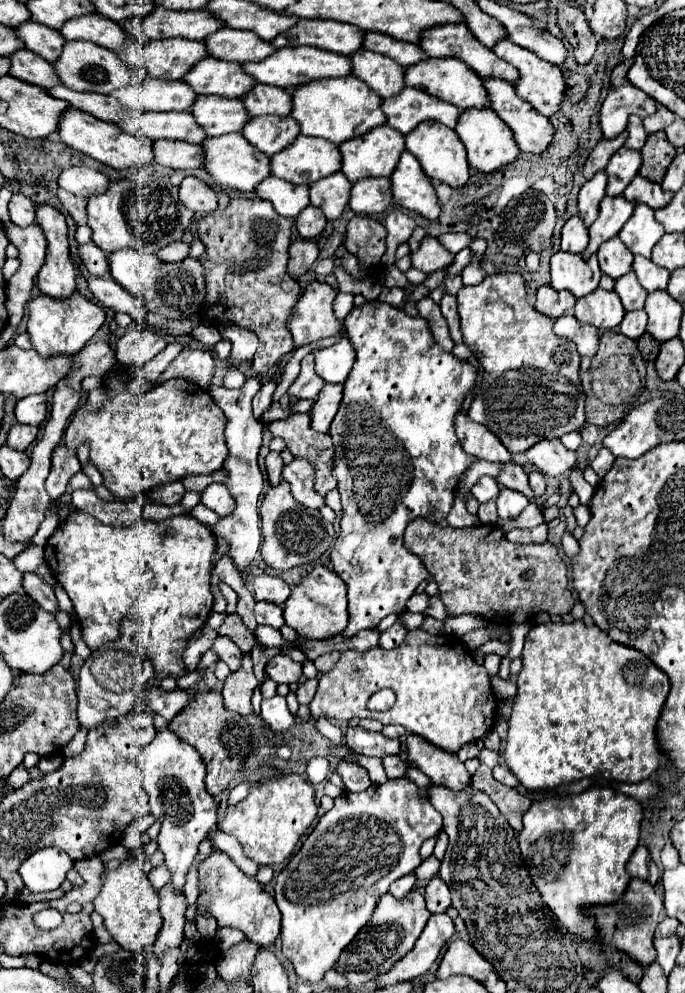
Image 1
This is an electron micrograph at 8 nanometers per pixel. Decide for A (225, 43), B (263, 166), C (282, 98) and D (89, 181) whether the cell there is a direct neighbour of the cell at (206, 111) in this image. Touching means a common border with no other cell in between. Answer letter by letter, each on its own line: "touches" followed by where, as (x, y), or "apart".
A: apart
B: touches (225, 133)
C: touches (245, 108)
D: apart

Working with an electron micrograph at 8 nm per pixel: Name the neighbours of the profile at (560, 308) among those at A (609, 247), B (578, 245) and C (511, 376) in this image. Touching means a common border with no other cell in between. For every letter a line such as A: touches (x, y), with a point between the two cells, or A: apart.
A: apart
B: apart
C: touches (542, 313)

